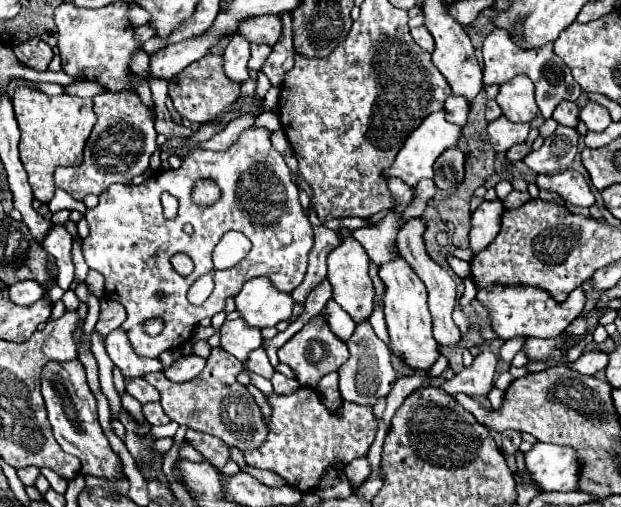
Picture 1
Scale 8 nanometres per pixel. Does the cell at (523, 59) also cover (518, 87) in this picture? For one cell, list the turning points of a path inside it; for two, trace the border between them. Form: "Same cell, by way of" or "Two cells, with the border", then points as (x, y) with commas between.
Two cells, with the border (500, 87), (515, 76), (526, 74), (535, 84), (536, 103), (540, 112)

